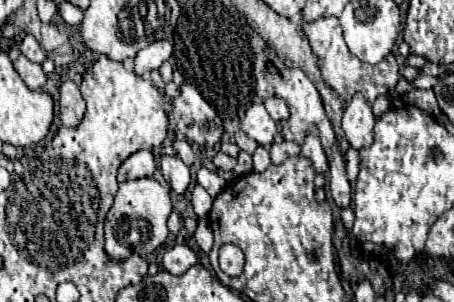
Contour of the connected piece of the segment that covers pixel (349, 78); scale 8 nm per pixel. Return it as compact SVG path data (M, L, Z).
M321 18L317 22L311 22L311 24L303 24L303 32L305 36L309 38L309 44L313 48L313 52L319 56L319 68L321 68L321 74L323 74L323 80L329 88L333 88L343 100L349 102L349 98L355 94L355 92L361 92L365 96L367 102L373 102L379 94L385 94L389 92L391 88L395 88L397 80L401 78L399 74L399 66L395 62L395 56L389 54L379 66L369 66L369 64L363 64L359 58L351 56L345 40L343 40L343 34L341 34L341 26L337 22L337 18Z

